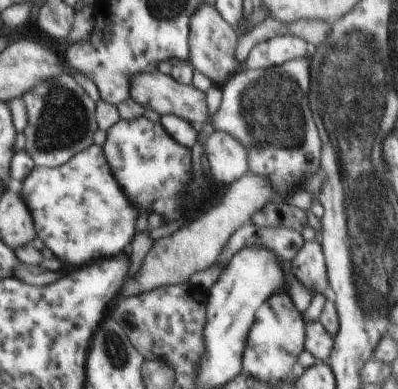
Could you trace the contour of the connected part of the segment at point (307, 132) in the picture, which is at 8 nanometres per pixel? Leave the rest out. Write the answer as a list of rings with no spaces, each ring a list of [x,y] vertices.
[[[309,53],[265,70],[239,69],[226,79],[220,109],[209,117],[216,132],[233,135],[248,149],[249,171],[270,177],[282,197],[296,189],[304,175],[320,167],[322,143],[308,107],[310,63]]]

